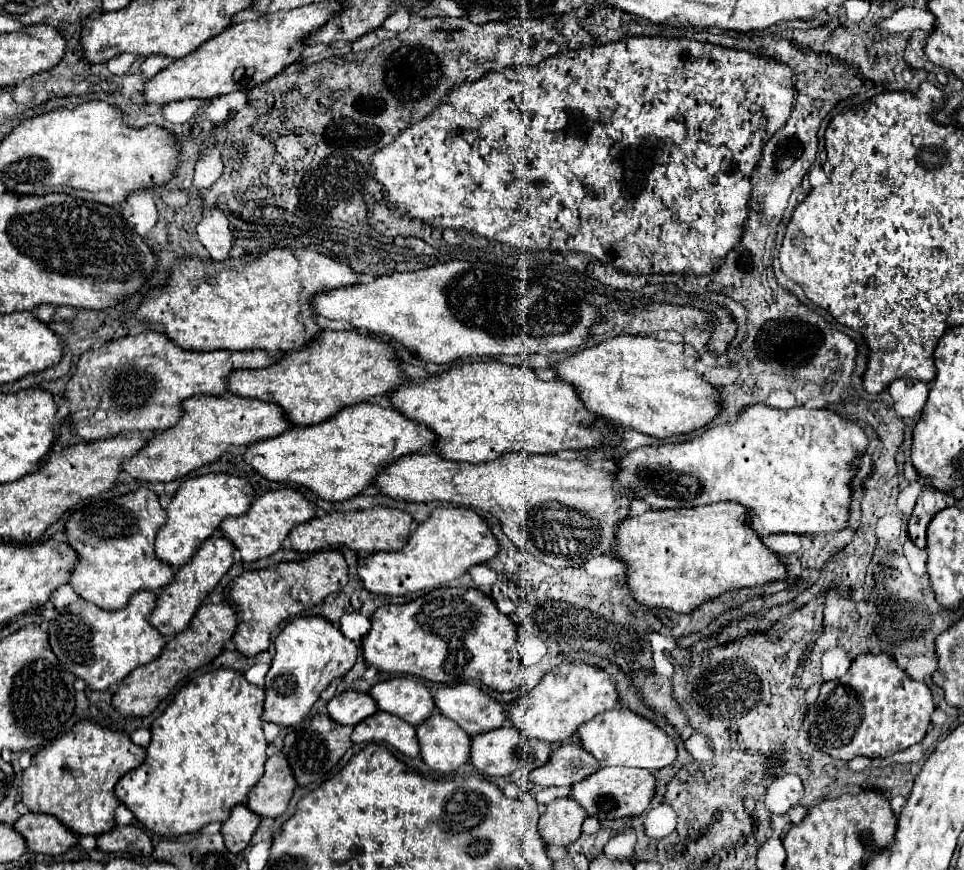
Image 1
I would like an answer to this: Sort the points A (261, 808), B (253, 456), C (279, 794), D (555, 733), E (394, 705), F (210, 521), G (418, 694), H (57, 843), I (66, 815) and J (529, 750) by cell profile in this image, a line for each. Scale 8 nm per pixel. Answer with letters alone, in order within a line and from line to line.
A C
B
D
E G
F
H
I
J

